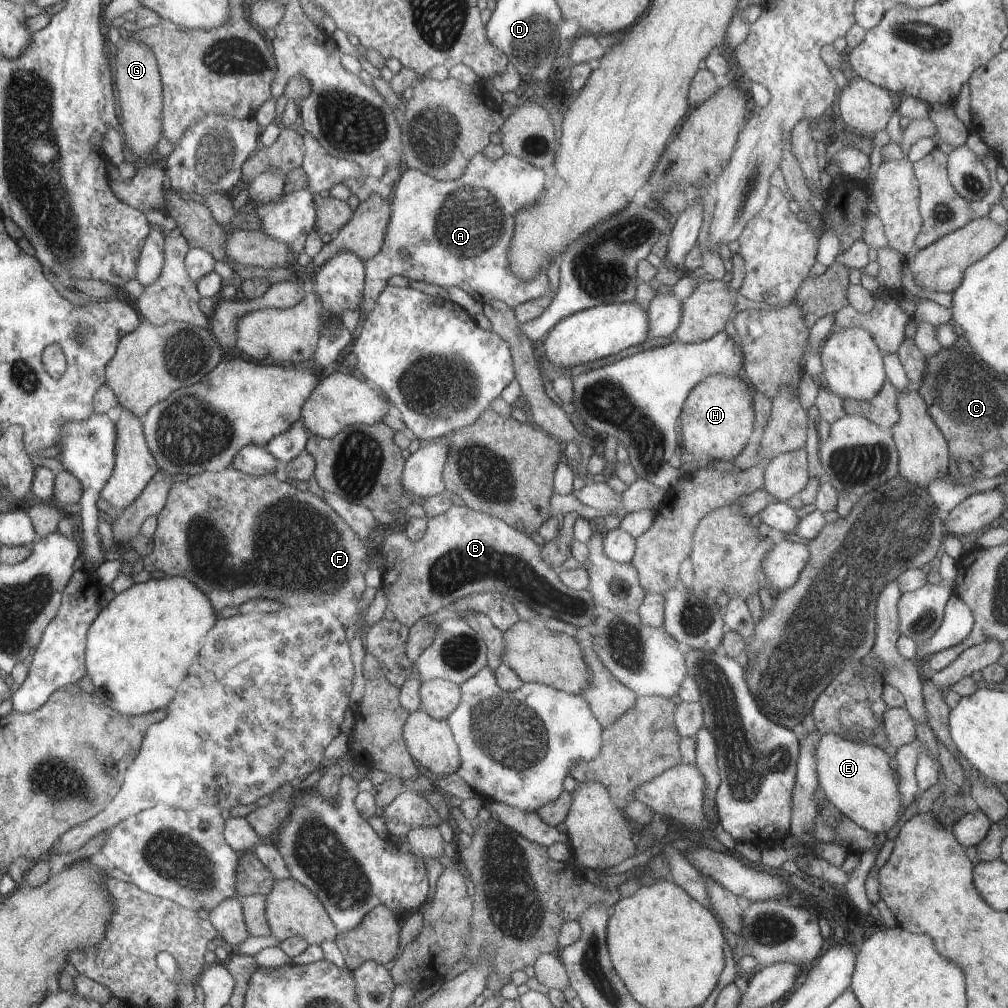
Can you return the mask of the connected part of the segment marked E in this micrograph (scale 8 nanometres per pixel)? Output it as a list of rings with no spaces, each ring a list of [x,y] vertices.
[[[832,733],[821,735],[815,752],[819,786],[828,802],[860,828],[875,834],[888,832],[902,818],[902,800],[898,790],[898,774],[890,766],[882,747],[855,743]]]

